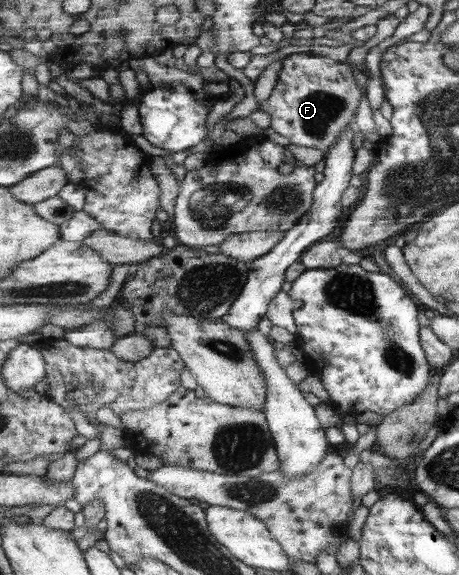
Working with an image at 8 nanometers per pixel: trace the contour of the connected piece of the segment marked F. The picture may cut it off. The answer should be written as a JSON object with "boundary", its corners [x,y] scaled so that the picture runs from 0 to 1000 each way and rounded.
{"boundary":[[[641,92],[617,104],[617,120],[608,123],[608,143],[597,151],[586,172],[564,179],[564,190],[590,203],[588,221],[612,237],[630,242],[634,250],[688,257],[712,266],[730,250],[743,231],[773,210],[782,179],[791,172],[791,155],[773,137],[769,117],[747,106],[730,106],[721,99],[673,92]]]}

